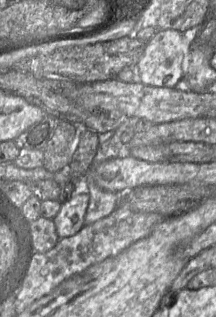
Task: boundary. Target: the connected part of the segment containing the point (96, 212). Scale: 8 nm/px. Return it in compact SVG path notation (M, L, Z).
M78 180L81 183L81 191L88 192L89 195L84 225L91 225L107 217L117 208L120 194L104 191L93 182Z

